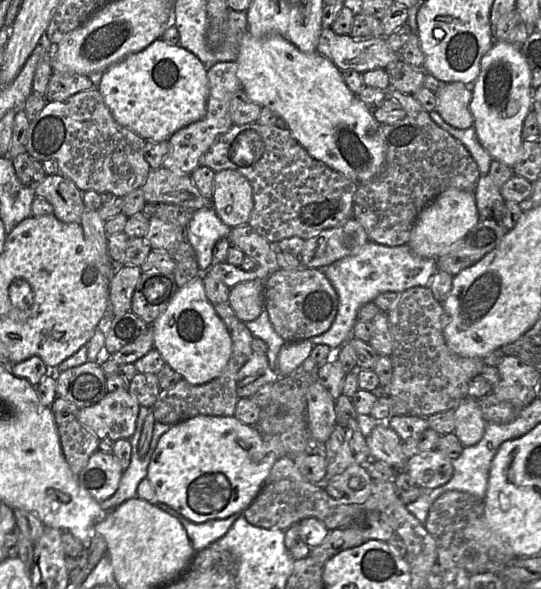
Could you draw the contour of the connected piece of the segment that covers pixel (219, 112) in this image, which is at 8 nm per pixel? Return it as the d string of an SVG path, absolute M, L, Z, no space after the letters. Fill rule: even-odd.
M235 61L218 62L207 69L209 96L205 116L176 131L168 140L168 153L162 162L162 167L177 174L190 175L200 166L201 156L212 145L217 136L226 133L233 125L229 104L233 94L242 89L237 77Z

